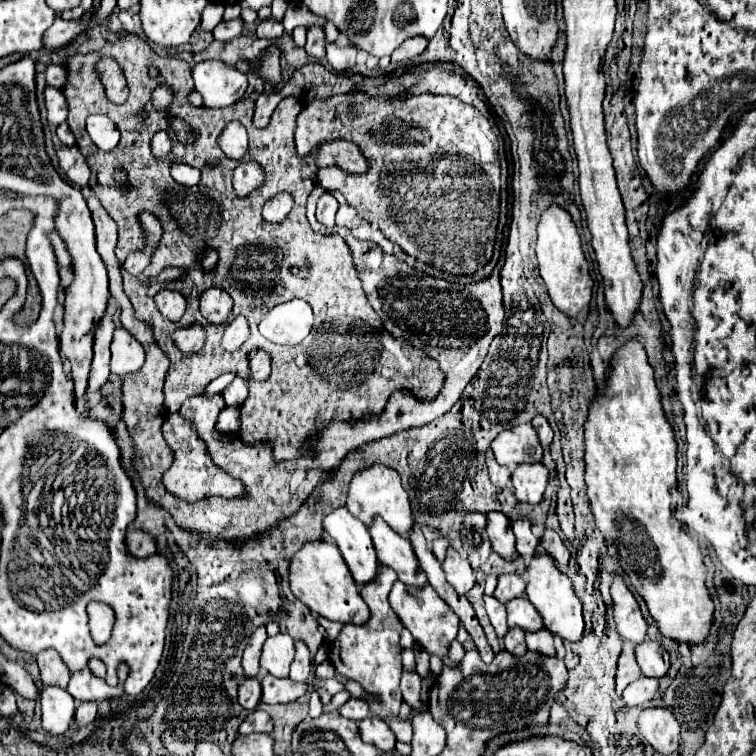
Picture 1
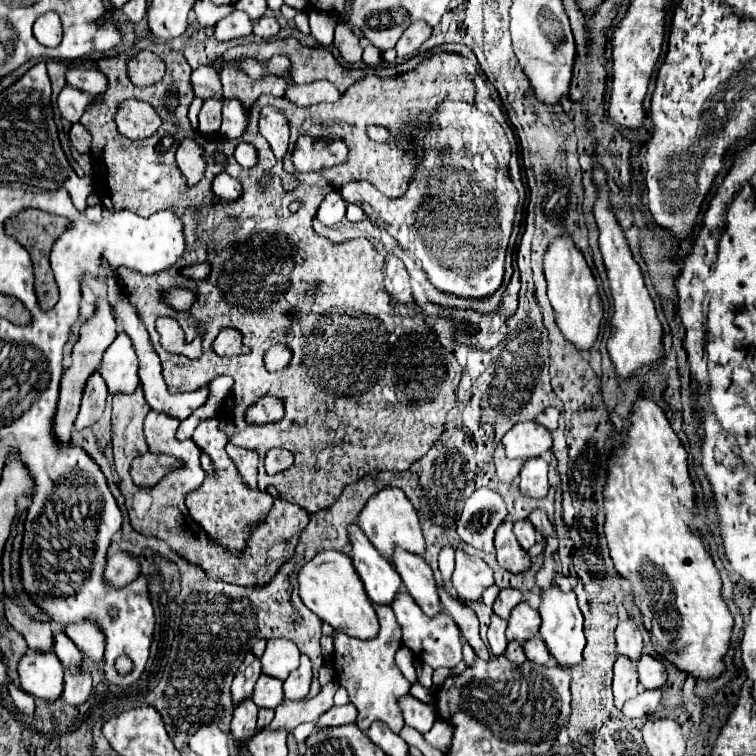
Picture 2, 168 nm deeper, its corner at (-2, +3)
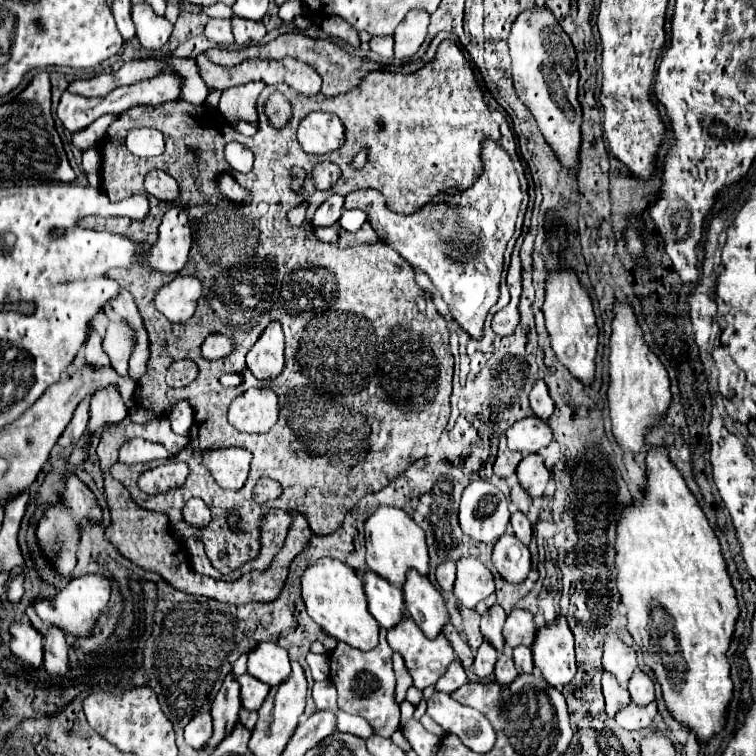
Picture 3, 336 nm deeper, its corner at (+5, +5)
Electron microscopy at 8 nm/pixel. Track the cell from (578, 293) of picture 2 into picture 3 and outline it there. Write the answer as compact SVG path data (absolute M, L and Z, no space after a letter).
M564 271L564 273L552 273L548 277L544 317L554 355L572 373L572 377L576 377L584 387L588 387L594 381L594 371L596 371L598 327L596 327L592 301L574 273Z

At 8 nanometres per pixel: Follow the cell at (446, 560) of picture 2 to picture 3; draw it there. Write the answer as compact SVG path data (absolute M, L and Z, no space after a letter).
M444 561L442 565L438 565L438 569L436 569L436 581L438 581L440 589L452 591L454 581L456 581L456 565L452 561Z

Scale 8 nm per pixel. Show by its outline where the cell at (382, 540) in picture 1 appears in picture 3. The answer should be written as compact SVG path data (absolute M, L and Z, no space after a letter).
M414 569L408 571L402 589L408 615L416 621L416 625L422 629L426 637L438 637L450 623L450 615L446 611L440 591L428 581L428 577L420 575Z

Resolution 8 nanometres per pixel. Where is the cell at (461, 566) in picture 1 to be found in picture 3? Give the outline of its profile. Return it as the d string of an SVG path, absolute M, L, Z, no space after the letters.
M478 559L458 561L458 579L454 585L454 595L460 605L474 609L480 601L494 593L494 577Z

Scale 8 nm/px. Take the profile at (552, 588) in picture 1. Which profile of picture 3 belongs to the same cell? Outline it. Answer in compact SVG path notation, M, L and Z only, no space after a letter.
M558 617L554 625L538 629L532 645L532 657L548 685L562 689L572 681L576 675L574 635L570 633L564 617Z

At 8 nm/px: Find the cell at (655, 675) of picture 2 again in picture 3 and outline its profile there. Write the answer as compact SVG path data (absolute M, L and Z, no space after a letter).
M634 671L632 679L628 681L628 691L630 691L630 697L636 705L648 705L654 701L654 683L652 679L642 673L642 671Z

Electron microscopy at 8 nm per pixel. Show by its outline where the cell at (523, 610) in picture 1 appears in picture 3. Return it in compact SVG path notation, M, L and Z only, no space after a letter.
M514 609L506 623L504 623L504 639L506 639L506 647L518 647L518 645L526 645L532 647L534 637L536 637L536 623L534 623L534 615L524 611L524 609Z

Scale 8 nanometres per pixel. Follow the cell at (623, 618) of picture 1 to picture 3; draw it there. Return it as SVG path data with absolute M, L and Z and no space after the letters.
M610 637L604 643L602 667L604 671L612 673L620 685L626 685L632 673L636 671L636 653L618 637Z

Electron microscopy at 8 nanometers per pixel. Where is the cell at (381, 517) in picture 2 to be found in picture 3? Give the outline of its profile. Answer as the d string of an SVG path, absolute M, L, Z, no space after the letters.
M380 507L374 515L366 519L366 567L374 573L380 573L382 579L392 585L404 585L408 569L416 569L420 575L428 575L428 547L424 541L424 531L410 519L402 509Z

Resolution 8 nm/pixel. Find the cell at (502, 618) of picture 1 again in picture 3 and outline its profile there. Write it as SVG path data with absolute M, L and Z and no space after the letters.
M486 641L480 645L478 653L476 653L476 659L474 659L474 669L476 669L476 677L480 681L486 681L486 679L492 679L494 675L494 663L496 663L496 649L490 647Z

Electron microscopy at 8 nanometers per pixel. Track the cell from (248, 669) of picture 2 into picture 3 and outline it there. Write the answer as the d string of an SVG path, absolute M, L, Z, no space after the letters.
M228 675L222 689L218 691L214 703L212 703L212 719L214 719L214 733L210 737L210 743L206 743L206 751L212 751L220 745L220 741L230 735L234 729L234 723L238 723L240 713L240 685L234 679L234 675Z

